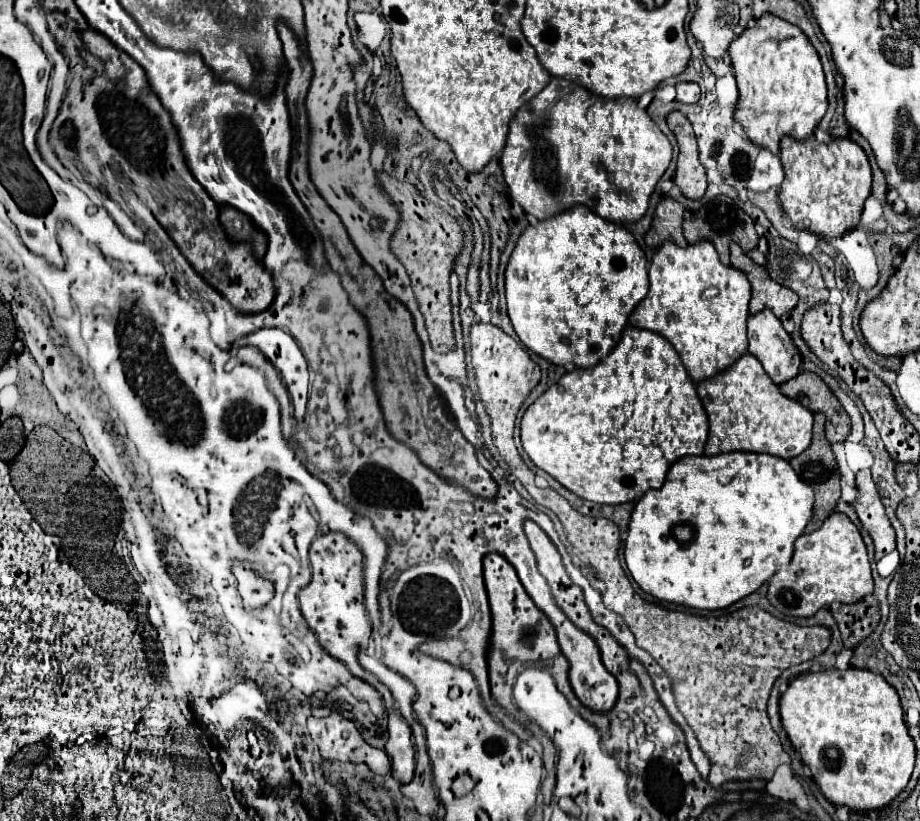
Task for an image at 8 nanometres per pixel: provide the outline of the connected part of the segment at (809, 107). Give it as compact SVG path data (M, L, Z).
M766 13L756 21L754 27L748 27L738 39L730 43L728 55L732 59L732 69L740 89L740 99L734 117L740 125L744 125L750 141L760 147L768 147L772 153L778 153L782 135L806 139L816 129L818 119L824 117L828 107L826 81L820 57L800 27L786 23L784 19L772 13Z

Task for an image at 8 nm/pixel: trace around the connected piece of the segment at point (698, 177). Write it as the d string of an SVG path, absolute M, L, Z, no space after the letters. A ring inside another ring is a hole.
M672 111L668 117L668 127L678 139L680 155L676 163L676 173L674 173L674 183L680 187L680 191L688 199L700 199L706 191L706 171L702 163L698 161L698 147L694 139L694 131L690 127L690 121L680 113Z

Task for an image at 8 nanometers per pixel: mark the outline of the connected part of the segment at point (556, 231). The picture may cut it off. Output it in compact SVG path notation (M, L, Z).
M574 205L550 219L544 219L544 221L538 221L536 225L528 225L512 255L510 255L510 261L506 265L506 303L508 303L508 317L512 321L512 327L516 331L516 335L520 337L520 341L530 349L534 351L536 355L556 363L556 365L574 365L574 367L592 367L594 363L600 363L612 349L614 349L614 343L618 343L620 339L620 333L622 333L622 327L626 327L628 323L628 317L630 317L630 311L646 297L648 293L648 261L646 261L646 255L644 251L640 249L640 245L636 243L636 239L632 237L630 231L626 231L622 225L614 223L614 221L608 221L608 219L602 219L600 215L596 215L594 211L590 211L588 207L584 205Z

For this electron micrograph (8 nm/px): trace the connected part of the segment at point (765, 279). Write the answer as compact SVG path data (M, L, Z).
M736 243L734 247L730 247L730 255L732 255L732 267L744 271L752 283L752 299L750 299L750 313L758 313L764 309L770 309L776 317L782 317L784 313L792 311L798 303L798 295L776 283L768 271L760 265L756 265Z

